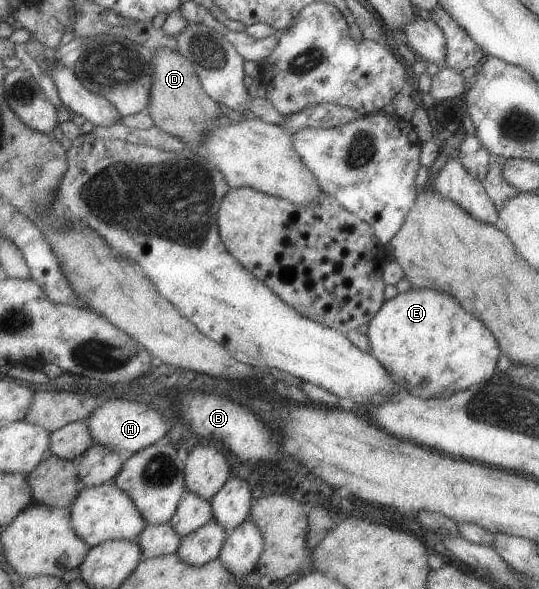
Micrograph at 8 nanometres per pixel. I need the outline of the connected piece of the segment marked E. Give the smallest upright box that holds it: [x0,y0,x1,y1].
[368,288,502,398]

